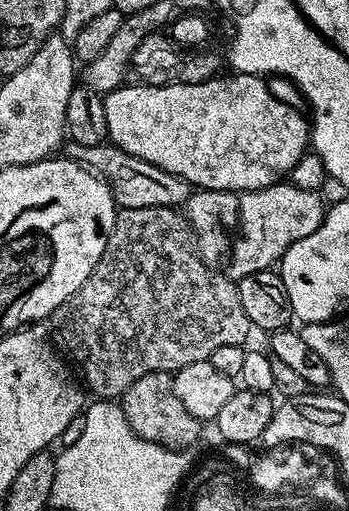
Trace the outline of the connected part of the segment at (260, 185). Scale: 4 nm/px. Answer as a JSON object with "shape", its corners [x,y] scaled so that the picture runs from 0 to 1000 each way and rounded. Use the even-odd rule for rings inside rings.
{"shape":[[[625,145],[607,157],[567,164],[395,164],[361,162],[327,180],[298,182],[301,221],[307,223],[307,254],[312,274],[338,290],[364,294],[364,301],[387,301],[387,309],[410,309],[410,317],[433,317],[433,325],[456,325],[456,333],[479,333],[479,341],[513,341],[513,348],[533,352],[556,370],[590,376],[728,376],[754,372],[765,364],[797,358],[825,346],[831,333],[868,309],[868,301],[891,282],[891,243],[877,221],[791,196],[765,174],[748,172],[751,151],[705,149],[699,145]]]}

